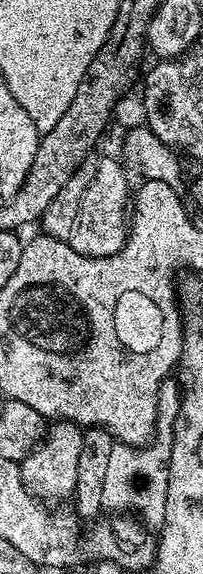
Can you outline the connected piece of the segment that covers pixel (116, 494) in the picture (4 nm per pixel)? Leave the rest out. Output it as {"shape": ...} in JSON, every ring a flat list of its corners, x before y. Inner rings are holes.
{"shape":[[169,382,161,387,157,431,153,442,148,446,114,445,103,481,102,504,106,511,138,510,142,520,153,528,160,527,165,515,169,479,167,465,167,459,170,456,169,443,173,441,173,428,180,413,180,391,175,384,174,386]]}

